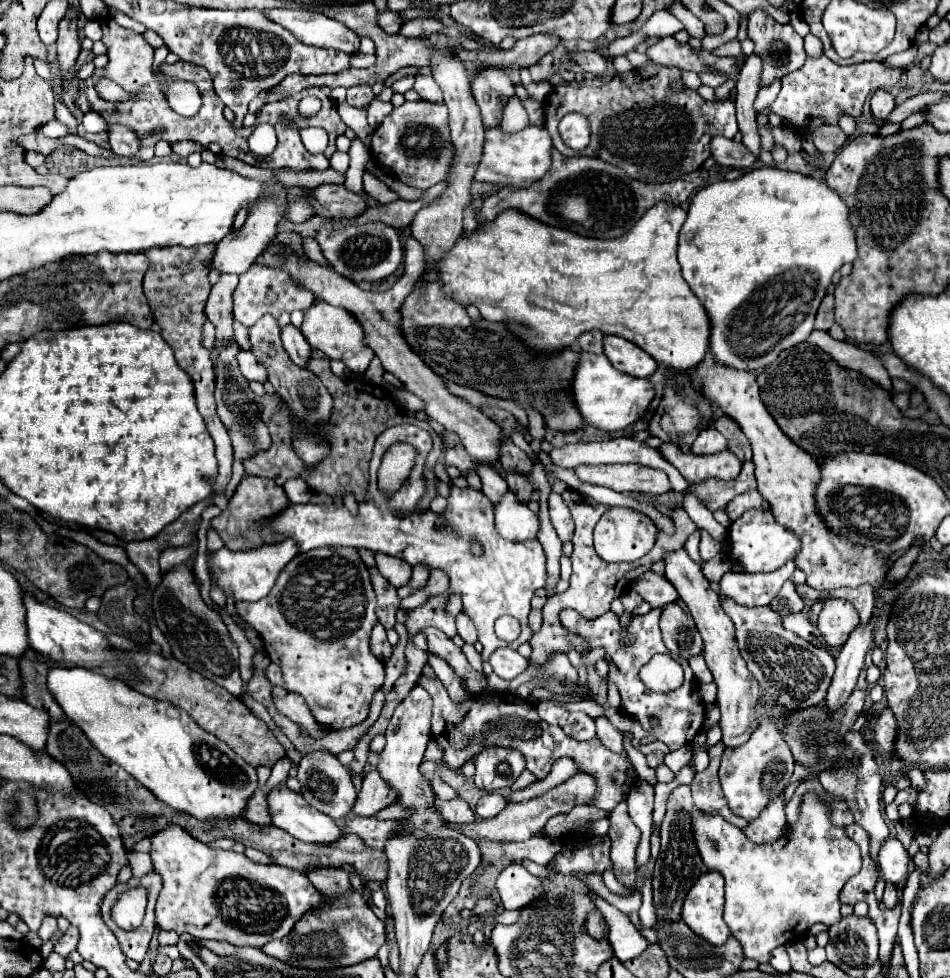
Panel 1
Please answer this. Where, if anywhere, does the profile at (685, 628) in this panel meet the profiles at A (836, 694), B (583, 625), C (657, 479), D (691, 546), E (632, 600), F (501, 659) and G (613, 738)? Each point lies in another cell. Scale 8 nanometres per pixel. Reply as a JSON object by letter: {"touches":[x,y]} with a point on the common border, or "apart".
{"A":"apart","B":{"touches":[660,631]},"C":"apart","D":"apart","E":"apart","F":"apart","G":"apart"}

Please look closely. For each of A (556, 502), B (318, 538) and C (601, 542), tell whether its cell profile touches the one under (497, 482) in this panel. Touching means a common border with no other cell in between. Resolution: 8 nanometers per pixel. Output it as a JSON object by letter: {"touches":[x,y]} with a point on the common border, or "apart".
{"A":"apart","B":{"touches":[486,496]},"C":"apart"}

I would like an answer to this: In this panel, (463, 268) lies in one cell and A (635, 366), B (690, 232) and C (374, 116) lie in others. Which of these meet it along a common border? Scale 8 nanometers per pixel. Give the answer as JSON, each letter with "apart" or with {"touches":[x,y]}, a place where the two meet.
{"A":{"touches":[635,345]},"B":{"touches":[689,286]},"C":"apart"}

